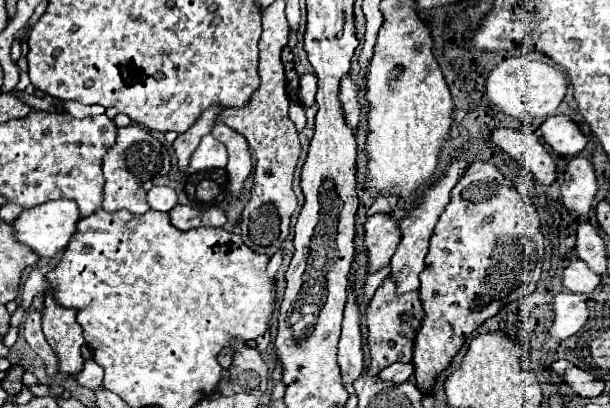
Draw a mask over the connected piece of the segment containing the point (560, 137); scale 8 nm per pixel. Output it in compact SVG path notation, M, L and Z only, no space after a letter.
M564 114L550 116L540 128L546 144L550 144L560 156L574 156L584 150L588 138L580 126Z

